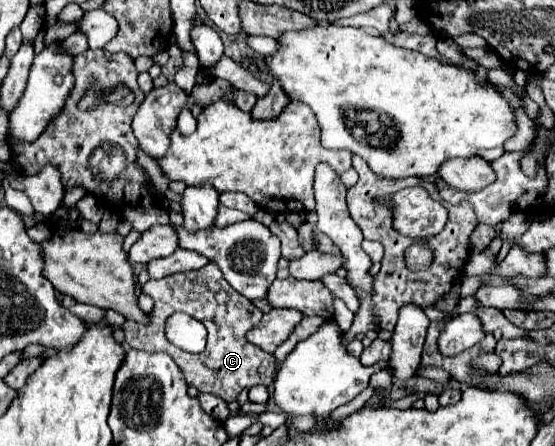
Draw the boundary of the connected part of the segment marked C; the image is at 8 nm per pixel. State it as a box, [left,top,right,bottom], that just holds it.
[122,262,274,402]

